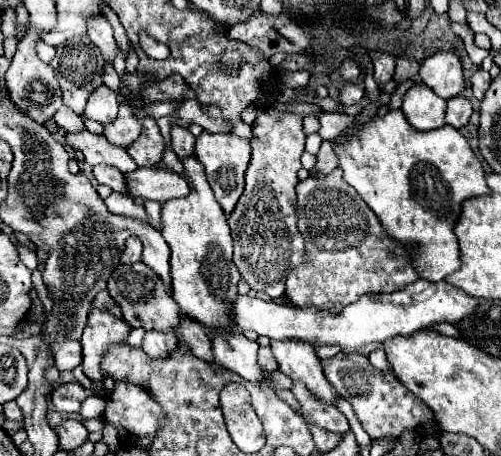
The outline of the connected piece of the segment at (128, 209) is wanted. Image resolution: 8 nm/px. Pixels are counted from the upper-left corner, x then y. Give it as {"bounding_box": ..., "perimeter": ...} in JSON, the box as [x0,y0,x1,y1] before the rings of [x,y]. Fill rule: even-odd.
{"bounding_box":[105,192,149,220],"perimeter":[[[113,192],[109,198],[105,198],[105,204],[107,204],[107,208],[109,208],[111,212],[115,212],[115,214],[131,216],[131,218],[139,218],[139,220],[149,220],[145,208],[143,208],[143,206],[137,206],[131,196],[123,196],[123,194]]]}

